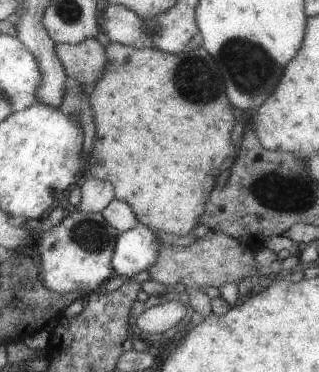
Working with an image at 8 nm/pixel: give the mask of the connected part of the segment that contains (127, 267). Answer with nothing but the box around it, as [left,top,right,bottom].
[112,222,161,277]

